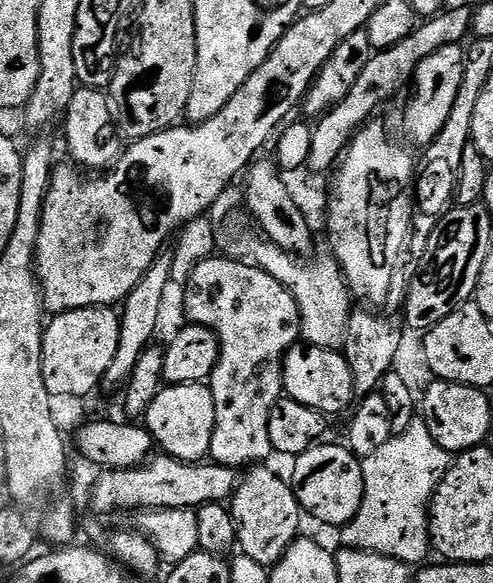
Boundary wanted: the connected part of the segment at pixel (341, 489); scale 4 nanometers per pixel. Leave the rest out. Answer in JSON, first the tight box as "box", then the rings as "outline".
{"box":[289,442,365,530],"outline":[[[320,442],[301,454],[295,461],[295,469],[289,475],[289,483],[295,492],[300,509],[315,520],[328,524],[334,530],[350,524],[361,510],[365,482],[362,478],[360,457],[354,456],[351,449],[339,444]]]}

